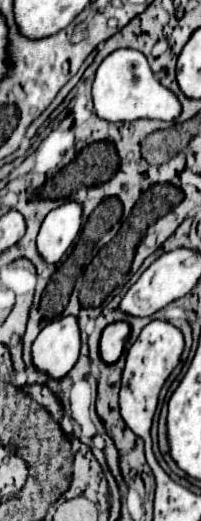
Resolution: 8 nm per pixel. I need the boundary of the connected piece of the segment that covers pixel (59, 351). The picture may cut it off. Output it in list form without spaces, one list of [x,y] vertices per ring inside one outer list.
[[[64,316],[50,322],[38,334],[32,344],[34,366],[52,376],[66,376],[76,364],[80,354],[80,328],[76,316]]]

